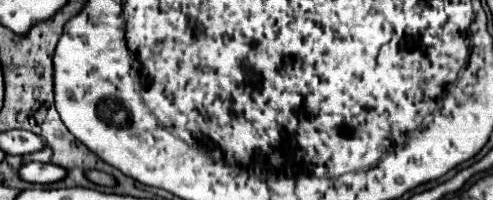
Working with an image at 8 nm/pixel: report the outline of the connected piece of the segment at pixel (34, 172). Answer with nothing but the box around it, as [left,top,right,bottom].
[18,163,64,183]

